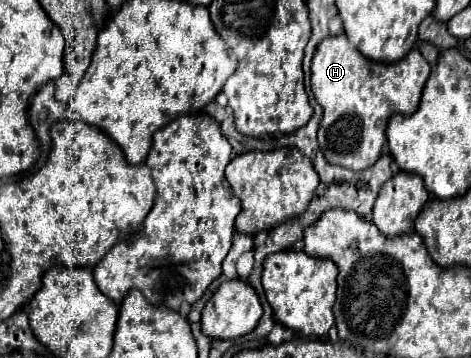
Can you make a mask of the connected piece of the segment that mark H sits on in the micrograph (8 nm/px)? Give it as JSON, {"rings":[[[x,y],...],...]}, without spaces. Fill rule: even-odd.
{"rings":[[[346,35],[324,39],[312,59],[312,91],[316,101],[324,109],[324,117],[318,127],[318,143],[328,163],[340,165],[352,171],[362,171],[372,167],[380,157],[382,145],[386,143],[384,133],[386,133],[388,119],[394,113],[412,115],[418,109],[428,75],[430,75],[430,63],[424,59],[424,55],[416,47],[402,61],[374,63],[366,59],[364,55],[360,55],[360,51],[356,51],[356,47],[346,39]]]}

